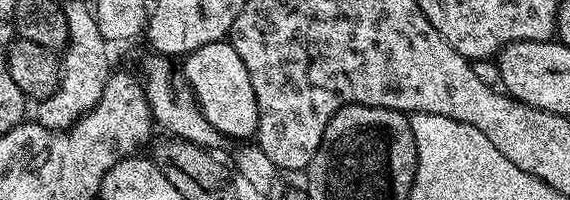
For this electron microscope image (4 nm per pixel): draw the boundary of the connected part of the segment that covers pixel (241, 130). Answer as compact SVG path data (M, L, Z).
M218 40L206 44L195 51L186 53L183 64L183 76L187 79L190 95L205 116L223 135L235 142L243 142L254 137L259 130L259 115L257 114L257 98L253 94L253 82L249 82L249 70L245 70L245 62L241 62L241 54L227 40Z

